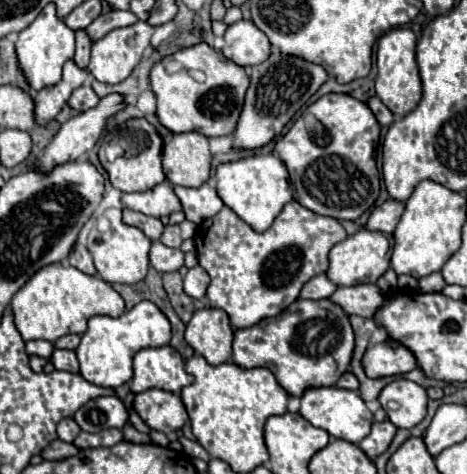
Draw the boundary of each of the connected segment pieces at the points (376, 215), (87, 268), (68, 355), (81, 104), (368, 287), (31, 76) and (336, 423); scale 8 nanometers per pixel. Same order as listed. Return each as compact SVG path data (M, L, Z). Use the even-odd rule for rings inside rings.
M390 198L382 206L374 208L374 212L368 218L366 228L368 230L378 230L378 232L384 232L384 234L392 234L402 214L404 214L404 204Z
M76 244L68 256L68 264L78 268L80 272L84 274L96 274L96 268L94 268L94 262L92 262L92 256L88 252L88 248L84 244Z
M54 348L52 356L50 356L50 362L54 364L56 370L78 372L78 360L76 360L76 354L74 354L72 350L60 350L60 348Z
M86 84L86 86L80 86L80 88L76 88L76 90L72 92L72 96L70 96L70 100L68 100L68 106L74 108L76 112L86 112L86 110L98 106L98 102L100 102L100 98L98 98L96 92Z
M358 284L350 288L338 288L330 300L342 306L348 314L358 314L362 318L374 318L374 310L386 302L386 292L376 284Z
M52 2L38 14L38 18L28 28L18 34L16 54L20 68L34 90L60 82L64 62L74 56L74 30L70 30L64 20L56 16L56 6Z
M336 386L328 388L306 388L302 394L300 414L316 428L326 430L334 438L342 438L346 442L358 444L364 436L370 434L370 426L374 422L372 412L366 408L364 400L352 390L338 390Z

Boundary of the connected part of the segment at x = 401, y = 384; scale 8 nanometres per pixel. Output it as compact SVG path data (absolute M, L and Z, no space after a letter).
M400 378L384 386L378 402L394 426L414 428L426 416L428 394L420 384Z

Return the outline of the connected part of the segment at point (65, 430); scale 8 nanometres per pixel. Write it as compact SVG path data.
M64 418L62 422L58 422L58 438L64 442L72 442L78 436L78 424L74 422L74 418Z

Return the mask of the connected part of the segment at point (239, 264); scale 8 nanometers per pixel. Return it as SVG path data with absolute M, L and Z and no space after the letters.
M296 200L288 202L282 208L278 218L266 232L252 230L242 218L238 218L236 212L224 206L216 216L212 216L212 228L210 228L210 220L204 220L194 234L198 262L212 278L206 298L212 308L220 308L228 312L234 328L250 328L258 324L262 318L274 318L274 314L280 314L282 310L286 310L286 306L290 306L290 302L298 300L302 286L312 276L324 274L328 270L328 252L346 236L348 236L346 230L336 218L318 216L312 210L298 204Z

